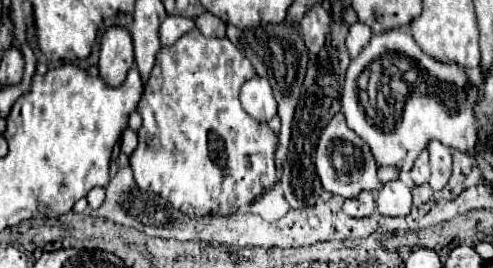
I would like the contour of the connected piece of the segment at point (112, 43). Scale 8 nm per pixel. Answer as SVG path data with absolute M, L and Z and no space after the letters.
M110 27L100 41L100 77L108 85L122 85L128 69L134 65L134 47L128 29Z

